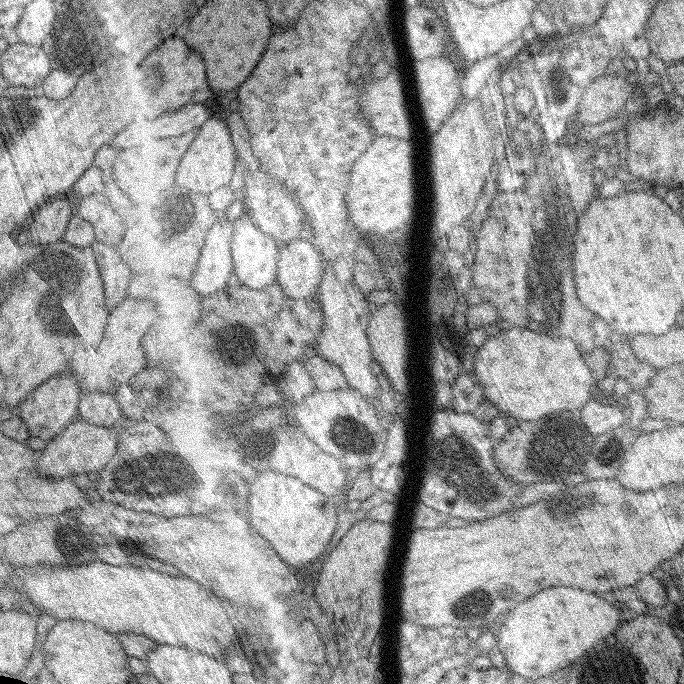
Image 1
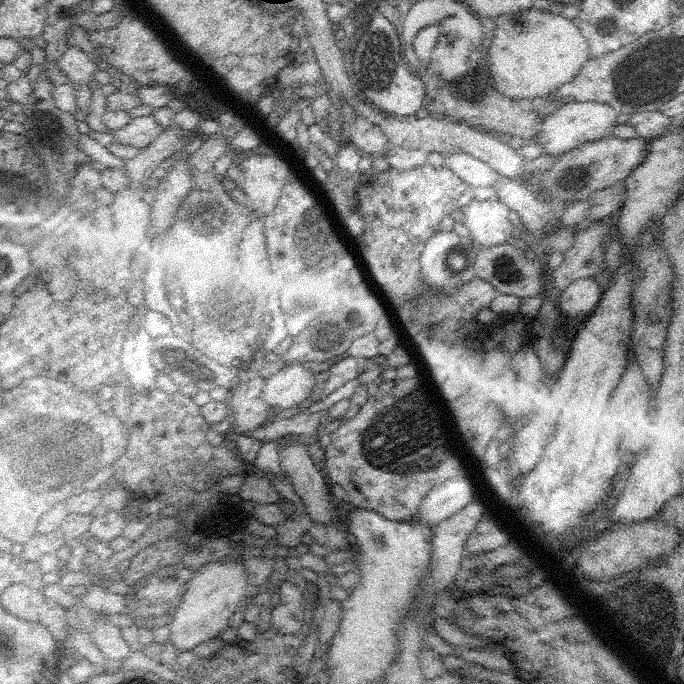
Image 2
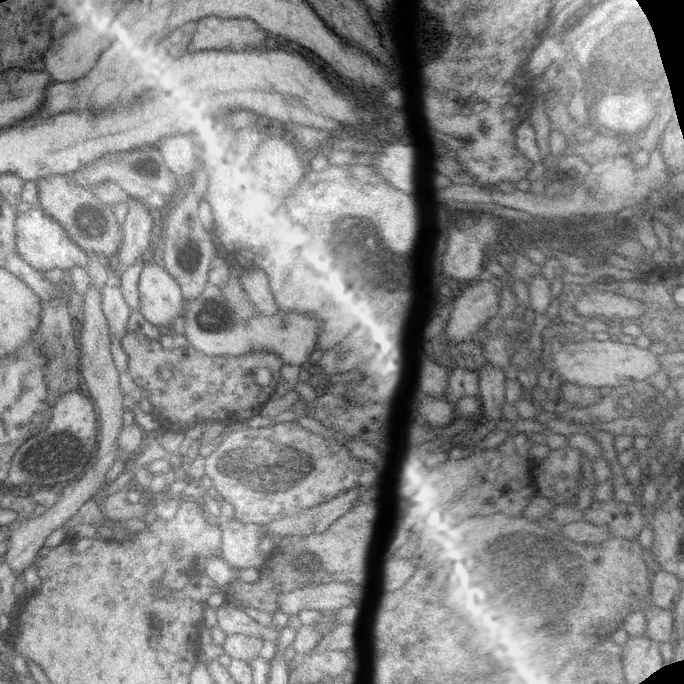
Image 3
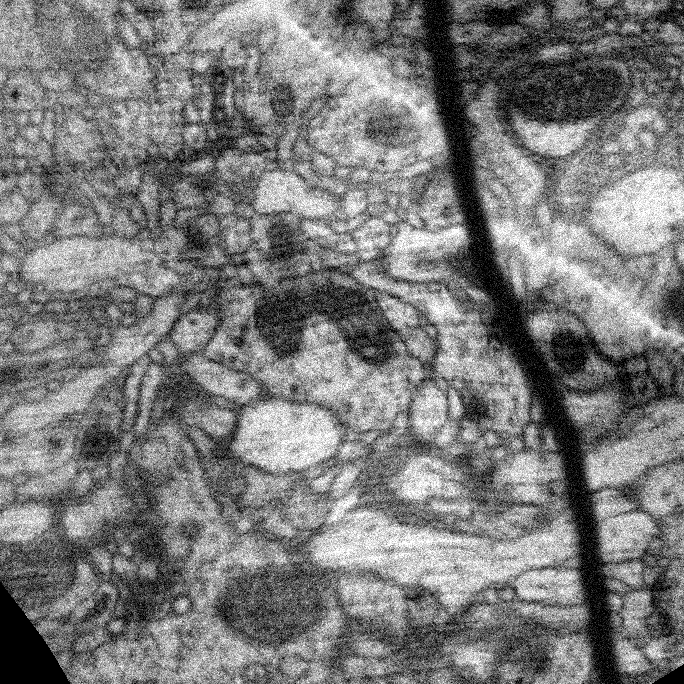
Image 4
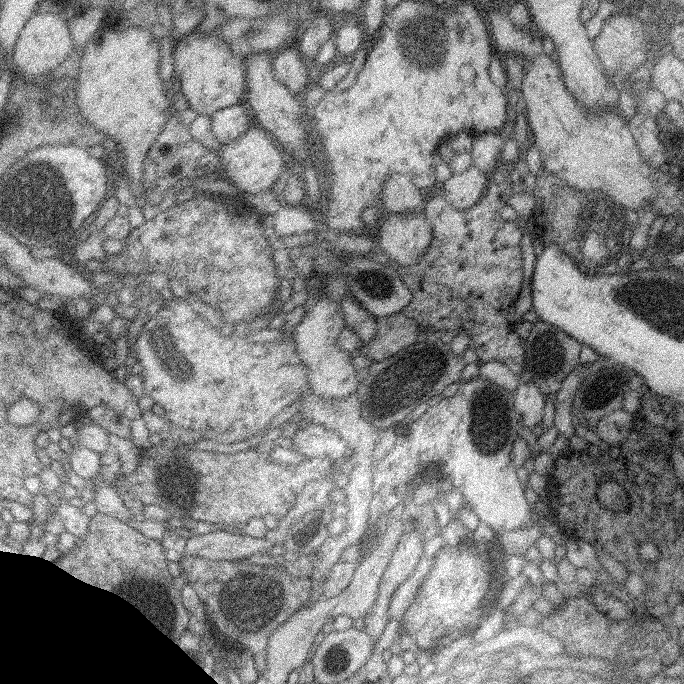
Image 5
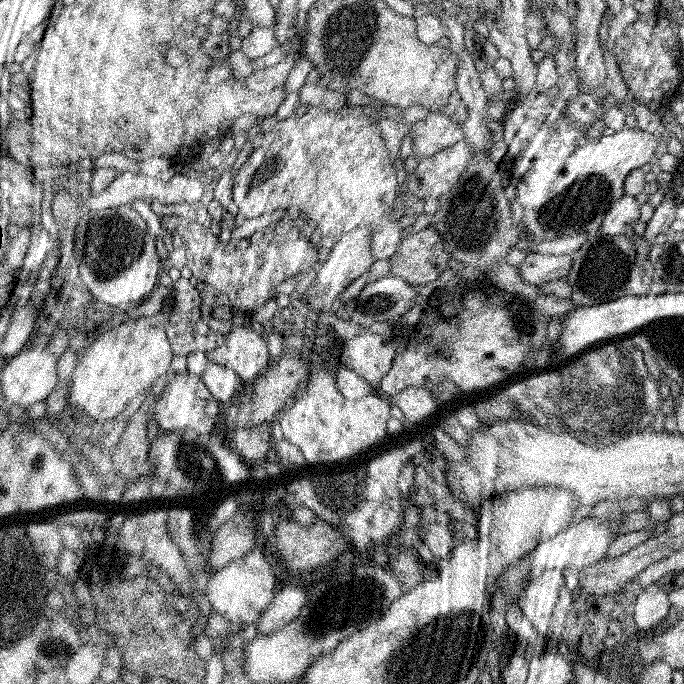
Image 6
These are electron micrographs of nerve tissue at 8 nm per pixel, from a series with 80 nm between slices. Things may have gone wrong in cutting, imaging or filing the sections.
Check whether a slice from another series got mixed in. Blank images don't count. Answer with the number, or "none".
1

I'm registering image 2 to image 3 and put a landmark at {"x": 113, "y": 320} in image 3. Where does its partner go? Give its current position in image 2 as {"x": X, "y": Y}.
{"x": 475, "y": 168}

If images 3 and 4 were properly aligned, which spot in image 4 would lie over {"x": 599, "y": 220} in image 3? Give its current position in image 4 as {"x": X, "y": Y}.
{"x": 59, "y": 419}

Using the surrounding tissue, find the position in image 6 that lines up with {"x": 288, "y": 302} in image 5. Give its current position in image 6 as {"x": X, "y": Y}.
{"x": 310, "y": 265}

